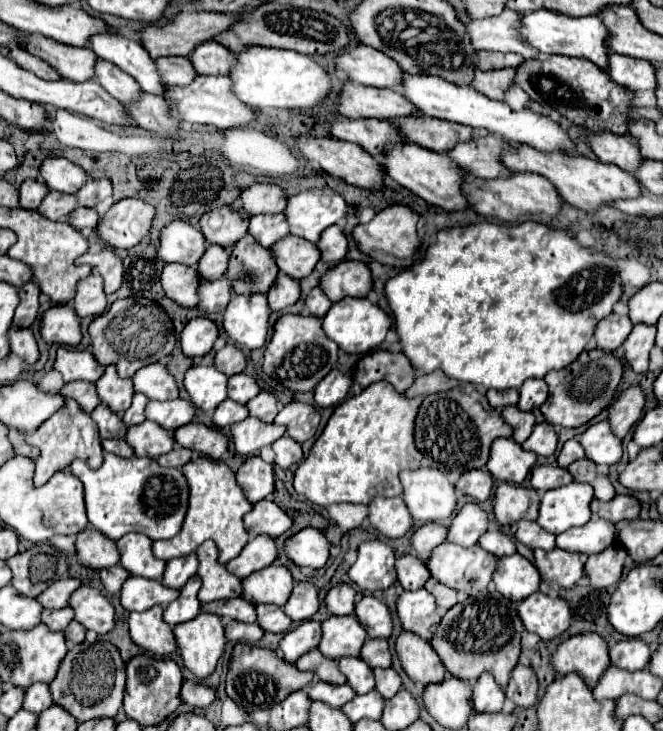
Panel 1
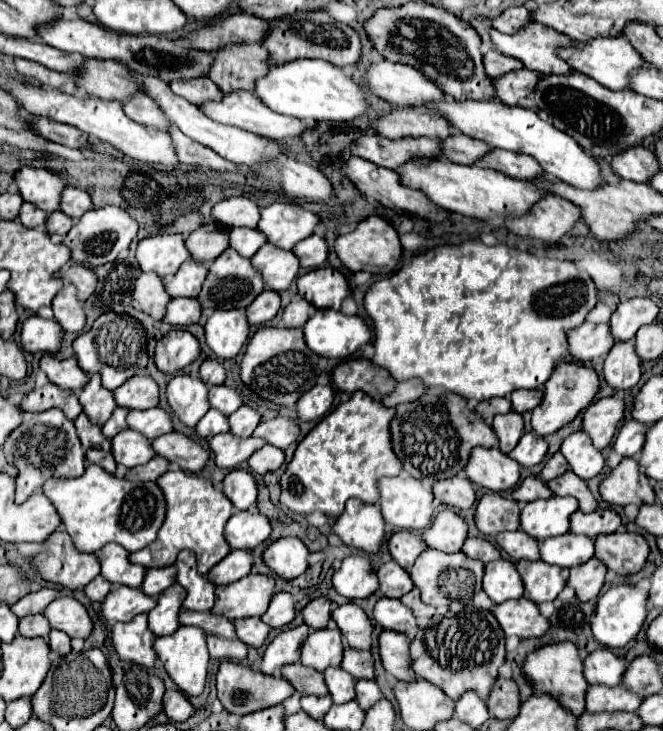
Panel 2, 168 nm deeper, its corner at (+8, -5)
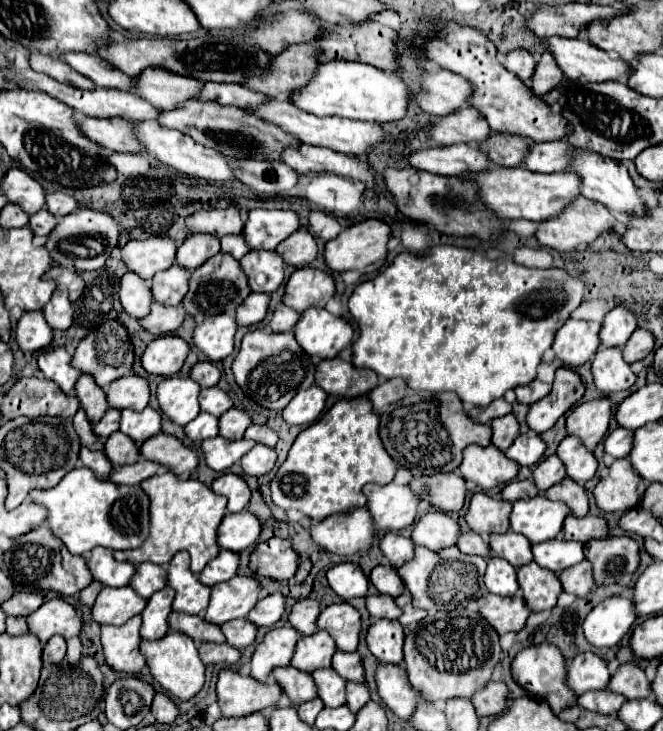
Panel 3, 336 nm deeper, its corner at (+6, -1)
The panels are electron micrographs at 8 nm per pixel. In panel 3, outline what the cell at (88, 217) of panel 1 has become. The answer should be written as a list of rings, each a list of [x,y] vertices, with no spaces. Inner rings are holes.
[[[42,207],[38,213],[30,215],[30,229],[34,231],[34,235],[50,235],[52,227],[56,227],[56,217],[46,209]]]

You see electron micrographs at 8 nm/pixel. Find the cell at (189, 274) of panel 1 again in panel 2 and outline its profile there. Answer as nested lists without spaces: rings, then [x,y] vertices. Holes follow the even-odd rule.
[[[156,273],[138,275],[132,287],[134,307],[138,307],[140,311],[160,321],[164,317],[168,301],[170,301],[170,295],[164,291],[164,281]]]

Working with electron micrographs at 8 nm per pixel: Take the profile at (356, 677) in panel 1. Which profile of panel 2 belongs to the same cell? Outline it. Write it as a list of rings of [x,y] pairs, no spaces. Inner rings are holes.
[[[330,667],[324,671],[324,681],[326,681],[326,687],[328,687],[328,693],[332,697],[332,703],[340,705],[340,703],[346,703],[346,701],[352,701],[356,691],[354,691],[354,679],[340,667]]]

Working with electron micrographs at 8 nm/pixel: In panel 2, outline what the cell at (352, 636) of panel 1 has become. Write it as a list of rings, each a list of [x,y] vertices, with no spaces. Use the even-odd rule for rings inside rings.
[[[336,627],[312,631],[302,645],[300,663],[316,671],[338,667],[342,661],[342,637]]]

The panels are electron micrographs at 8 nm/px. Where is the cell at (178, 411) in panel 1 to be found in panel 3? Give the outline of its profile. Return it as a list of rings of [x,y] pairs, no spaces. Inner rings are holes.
[[[146,407],[144,411],[124,409],[120,419],[120,431],[132,437],[136,443],[144,443],[162,431],[162,417],[156,409]]]

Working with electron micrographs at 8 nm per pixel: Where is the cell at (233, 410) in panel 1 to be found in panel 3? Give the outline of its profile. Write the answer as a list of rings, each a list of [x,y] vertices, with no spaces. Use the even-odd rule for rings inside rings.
[[[202,411],[194,421],[190,421],[184,427],[186,435],[196,441],[196,439],[208,439],[208,437],[216,437],[218,435],[218,417],[208,415],[206,411]]]

